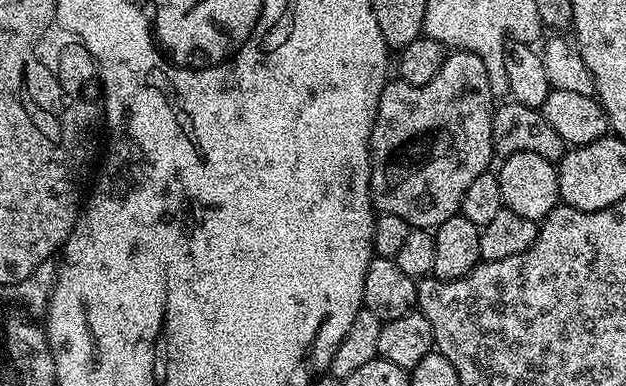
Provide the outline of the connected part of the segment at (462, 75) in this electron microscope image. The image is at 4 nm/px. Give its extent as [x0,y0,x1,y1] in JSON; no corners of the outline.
[371,50,493,229]

